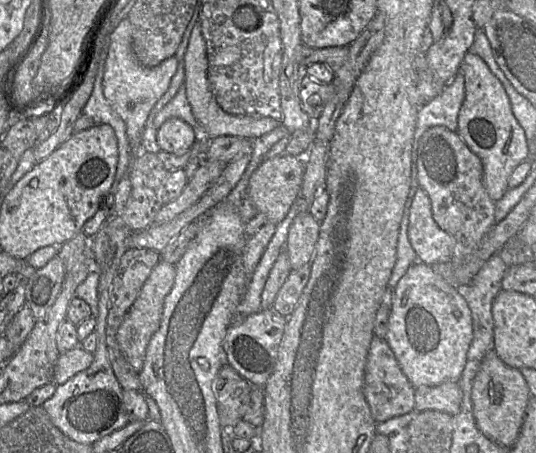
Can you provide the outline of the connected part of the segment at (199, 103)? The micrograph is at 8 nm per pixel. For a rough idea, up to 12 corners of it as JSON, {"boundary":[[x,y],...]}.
{"boundary":[[198,20],[184,55],[184,85],[201,135],[255,139],[280,123],[232,115],[210,90]]}

